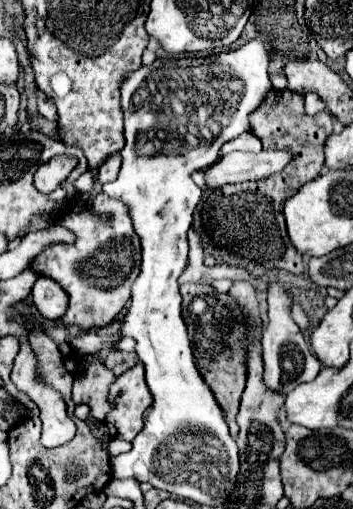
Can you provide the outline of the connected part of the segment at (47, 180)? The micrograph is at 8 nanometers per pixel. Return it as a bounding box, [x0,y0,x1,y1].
[35,156,77,194]

